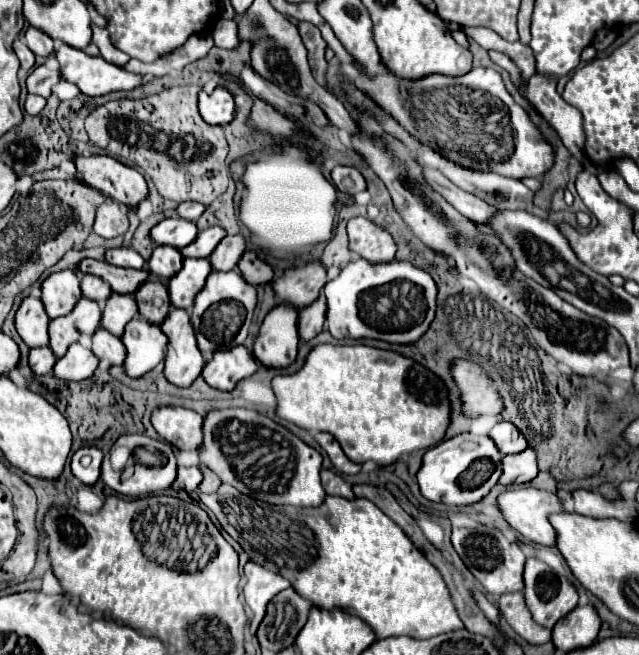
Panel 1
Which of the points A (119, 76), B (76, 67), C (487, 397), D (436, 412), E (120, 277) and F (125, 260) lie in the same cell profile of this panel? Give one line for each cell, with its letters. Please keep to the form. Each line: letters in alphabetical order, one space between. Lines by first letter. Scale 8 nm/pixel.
A B
C
D
E
F

